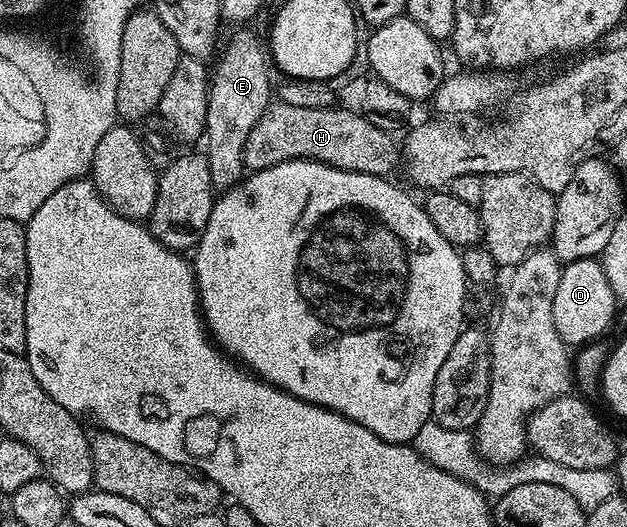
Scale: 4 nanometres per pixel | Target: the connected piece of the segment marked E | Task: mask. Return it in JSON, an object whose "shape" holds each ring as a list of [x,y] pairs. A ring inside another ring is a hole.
{"shape":[[[240,28],[237,30],[240,31],[233,34],[216,70],[214,68],[208,92],[207,128],[204,137],[206,148],[204,148],[204,152],[210,164],[212,185],[220,190],[231,189],[237,182],[243,179],[246,172],[244,164],[246,140],[249,139],[254,125],[261,119],[262,112],[268,109],[272,102],[272,88],[270,92],[270,74],[268,72],[270,64],[265,47],[263,50],[258,44],[260,40],[253,29]]]}

